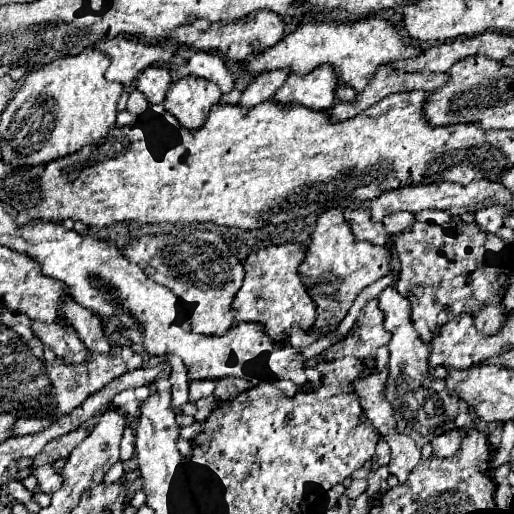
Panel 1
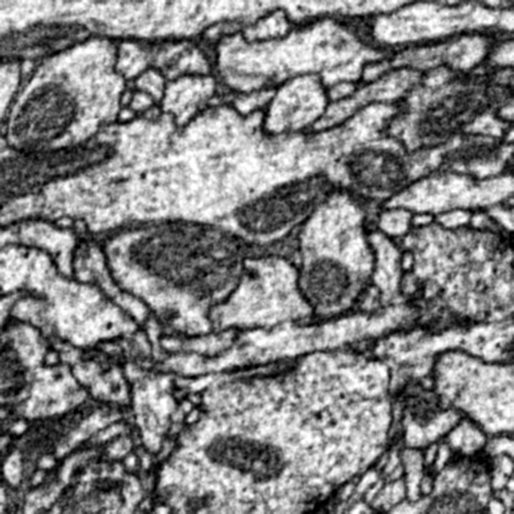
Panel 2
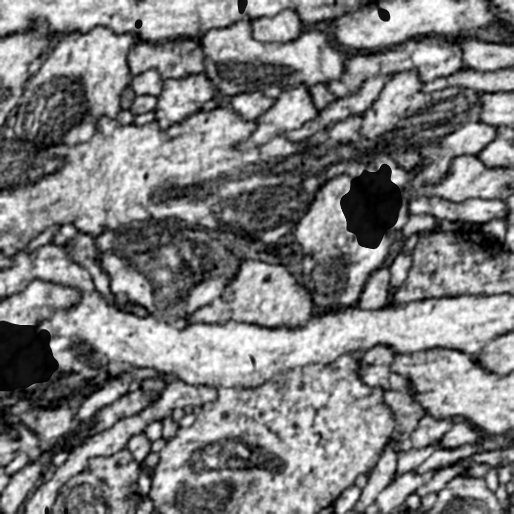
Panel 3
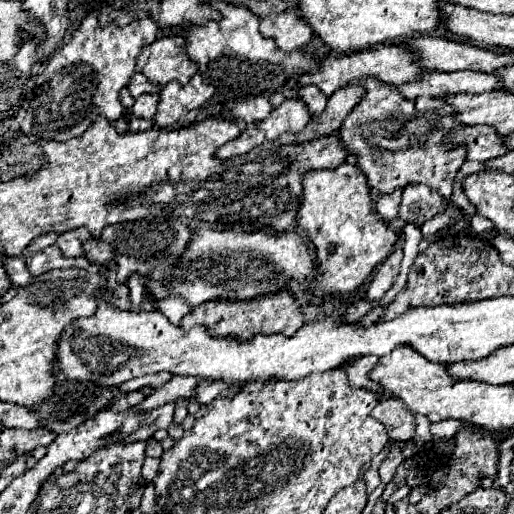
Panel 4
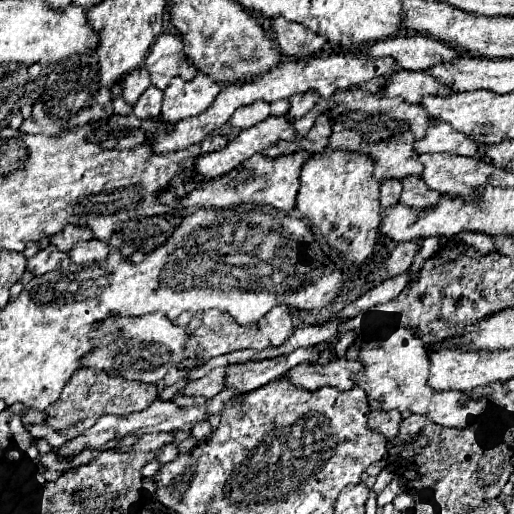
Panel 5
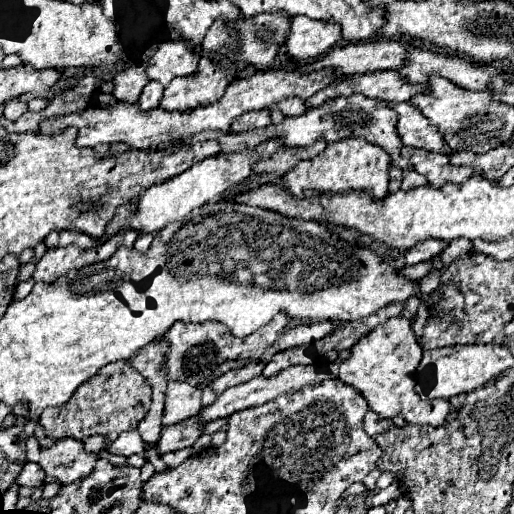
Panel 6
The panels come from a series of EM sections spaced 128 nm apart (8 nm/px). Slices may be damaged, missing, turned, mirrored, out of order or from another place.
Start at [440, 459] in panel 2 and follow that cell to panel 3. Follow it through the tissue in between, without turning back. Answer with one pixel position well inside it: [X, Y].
[395, 494]

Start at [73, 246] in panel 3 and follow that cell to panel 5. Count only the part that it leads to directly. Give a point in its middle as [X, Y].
[70, 236]

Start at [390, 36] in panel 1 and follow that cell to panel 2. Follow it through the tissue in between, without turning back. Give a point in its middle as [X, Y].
[329, 48]

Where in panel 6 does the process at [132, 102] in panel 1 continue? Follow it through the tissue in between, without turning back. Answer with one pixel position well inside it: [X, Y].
[151, 98]

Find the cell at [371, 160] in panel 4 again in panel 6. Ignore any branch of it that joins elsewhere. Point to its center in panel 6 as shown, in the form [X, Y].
[357, 116]

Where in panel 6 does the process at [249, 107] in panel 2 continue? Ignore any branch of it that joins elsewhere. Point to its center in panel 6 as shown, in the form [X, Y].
[252, 120]

